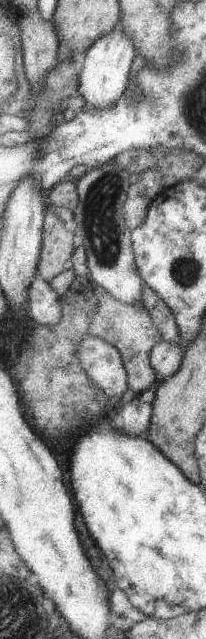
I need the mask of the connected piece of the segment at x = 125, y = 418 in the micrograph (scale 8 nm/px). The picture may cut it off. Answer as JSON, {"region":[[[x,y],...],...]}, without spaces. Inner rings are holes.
{"region":[[[147,390],[138,393],[130,403],[124,404],[111,420],[114,428],[134,437],[149,431],[156,394],[157,392]]]}

